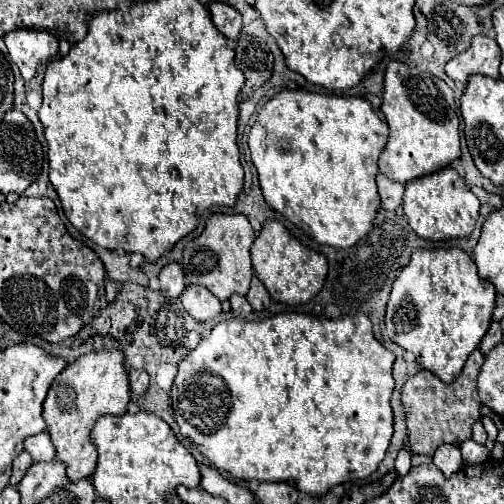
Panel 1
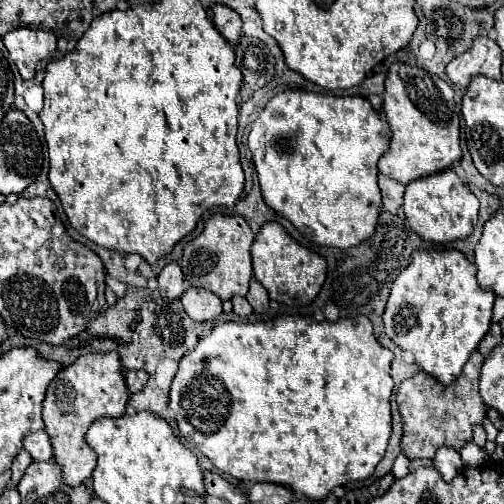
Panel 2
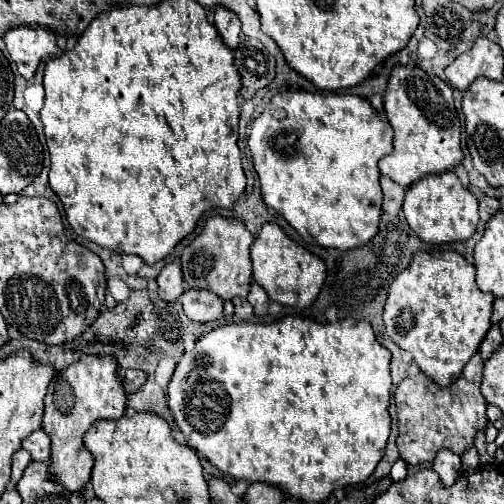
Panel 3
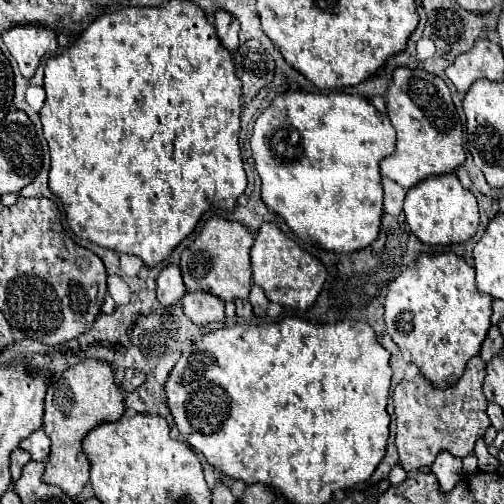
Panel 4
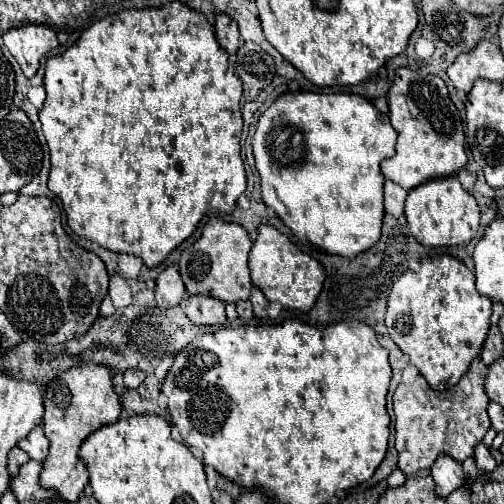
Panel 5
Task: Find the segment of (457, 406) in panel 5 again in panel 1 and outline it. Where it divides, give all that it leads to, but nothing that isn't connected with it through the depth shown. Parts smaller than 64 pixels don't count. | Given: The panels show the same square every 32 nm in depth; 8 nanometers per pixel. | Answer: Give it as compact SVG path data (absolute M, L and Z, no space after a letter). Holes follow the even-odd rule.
M474 350L462 374L452 382L444 384L436 374L428 370L420 370L416 376L408 378L402 388L402 404L406 410L406 426L408 426L408 444L414 454L432 456L442 444L460 446L464 440L472 436L472 424L480 420L480 400L476 392L476 376L484 364L484 354Z

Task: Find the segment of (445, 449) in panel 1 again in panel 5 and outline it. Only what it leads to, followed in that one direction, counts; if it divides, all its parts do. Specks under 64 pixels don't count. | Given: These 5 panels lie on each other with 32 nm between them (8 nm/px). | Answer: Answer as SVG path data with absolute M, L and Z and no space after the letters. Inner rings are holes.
M442 454L440 458L436 458L436 462L430 468L430 474L436 482L436 494L442 498L454 492L454 488L464 484L466 480L466 474L462 472L462 462L456 462L448 454Z

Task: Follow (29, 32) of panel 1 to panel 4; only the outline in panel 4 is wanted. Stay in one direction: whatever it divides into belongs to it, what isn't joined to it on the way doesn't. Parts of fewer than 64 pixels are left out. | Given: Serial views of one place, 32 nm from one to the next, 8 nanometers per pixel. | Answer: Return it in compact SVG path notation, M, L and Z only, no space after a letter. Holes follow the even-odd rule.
M16 26L2 36L24 78L32 78L40 60L58 50L56 34L44 26Z

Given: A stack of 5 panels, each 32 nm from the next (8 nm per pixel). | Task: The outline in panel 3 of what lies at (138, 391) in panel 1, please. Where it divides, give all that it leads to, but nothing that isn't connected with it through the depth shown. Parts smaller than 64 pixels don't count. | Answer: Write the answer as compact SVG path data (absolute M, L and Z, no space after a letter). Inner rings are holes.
M126 370L124 374L124 388L126 392L136 392L146 382L146 372L142 370Z

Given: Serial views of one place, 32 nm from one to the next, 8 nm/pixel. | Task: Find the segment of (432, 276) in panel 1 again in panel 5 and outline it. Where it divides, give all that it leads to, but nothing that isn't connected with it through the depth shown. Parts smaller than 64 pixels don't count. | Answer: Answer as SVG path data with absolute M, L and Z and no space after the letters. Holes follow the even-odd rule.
M450 254L432 258L424 256L420 258L418 270L406 270L392 284L386 308L386 328L390 338L398 344L402 352L410 356L410 362L420 370L420 374L428 380L428 384L432 388L446 390L458 384L458 380L468 370L470 362L480 354L490 328L490 314L492 314L492 300L488 296L478 294L474 284L474 272L468 270L462 260Z

